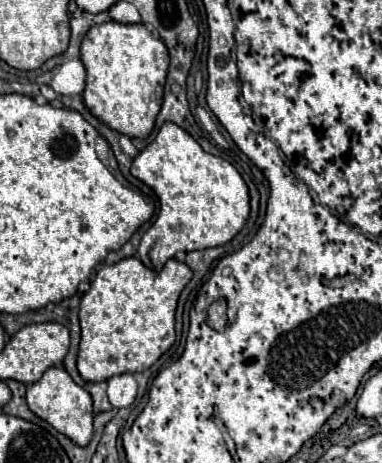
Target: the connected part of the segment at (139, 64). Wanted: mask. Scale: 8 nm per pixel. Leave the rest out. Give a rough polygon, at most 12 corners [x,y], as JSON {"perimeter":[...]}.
{"perimeter":[[143,25],[87,31],[83,103],[145,139],[169,53]]}

